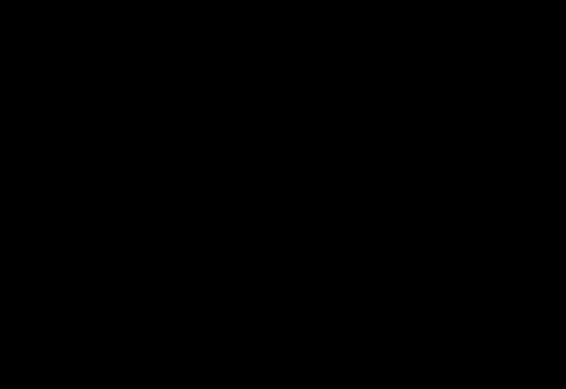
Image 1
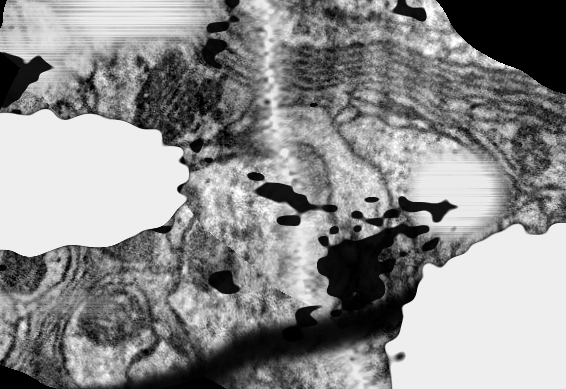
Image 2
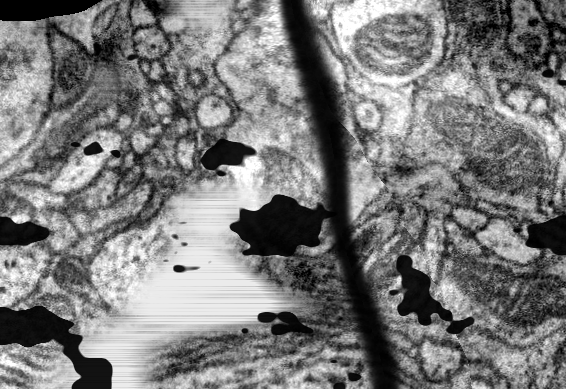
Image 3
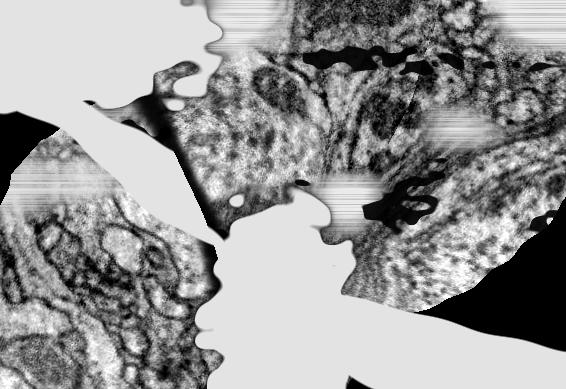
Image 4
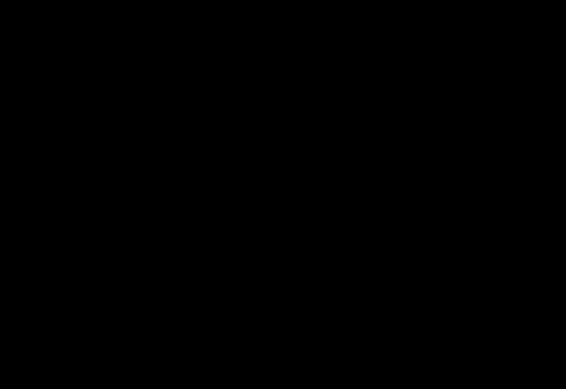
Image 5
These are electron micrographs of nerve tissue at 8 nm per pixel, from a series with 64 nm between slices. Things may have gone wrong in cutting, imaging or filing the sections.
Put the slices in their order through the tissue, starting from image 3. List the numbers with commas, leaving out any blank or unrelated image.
3, 4, 2

